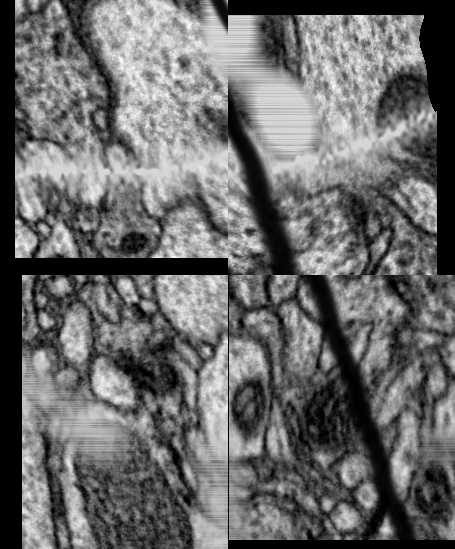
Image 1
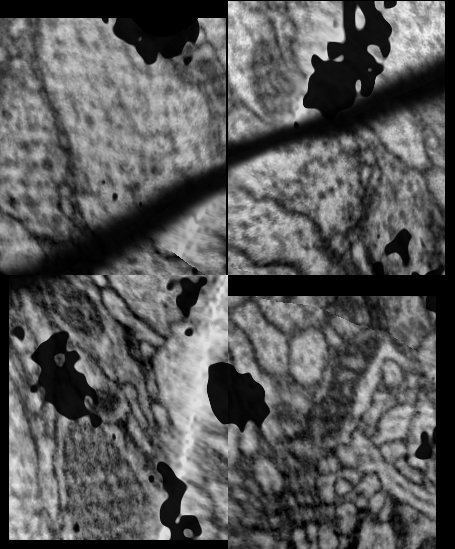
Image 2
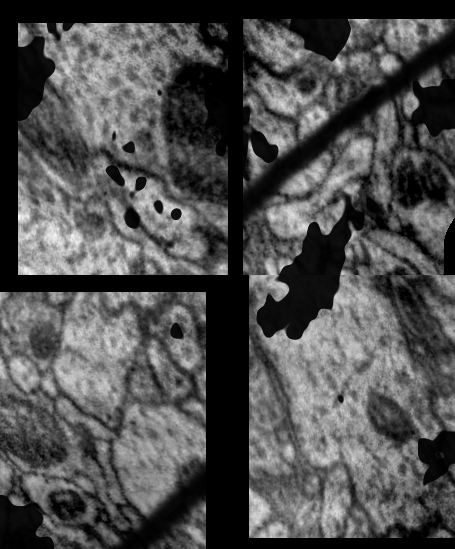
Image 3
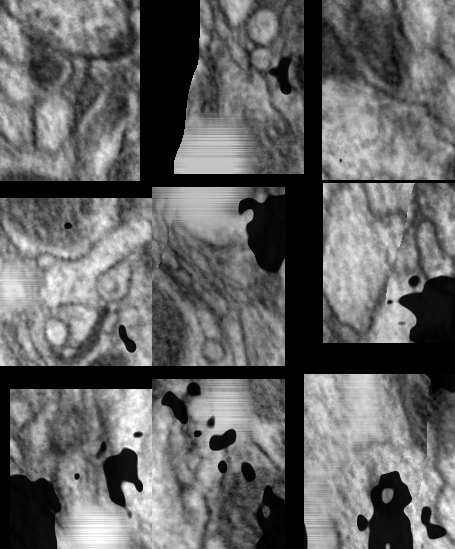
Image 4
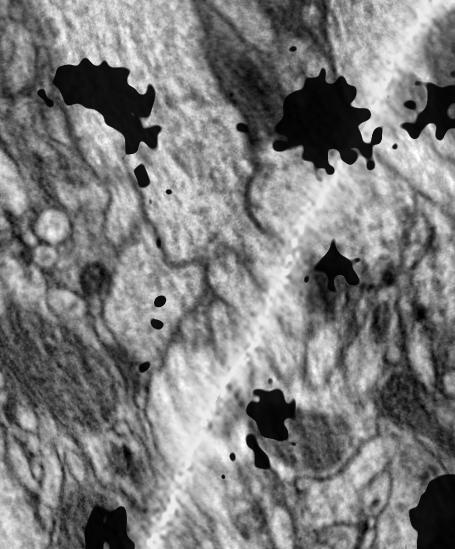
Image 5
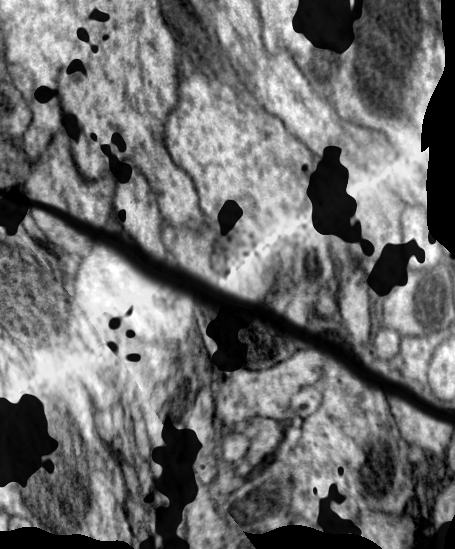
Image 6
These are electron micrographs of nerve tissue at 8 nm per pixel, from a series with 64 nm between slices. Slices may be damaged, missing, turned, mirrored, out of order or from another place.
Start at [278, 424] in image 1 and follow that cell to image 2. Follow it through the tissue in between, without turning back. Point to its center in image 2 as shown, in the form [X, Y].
[269, 477]

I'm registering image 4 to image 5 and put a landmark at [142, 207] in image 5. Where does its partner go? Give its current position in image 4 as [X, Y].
[336, 545]

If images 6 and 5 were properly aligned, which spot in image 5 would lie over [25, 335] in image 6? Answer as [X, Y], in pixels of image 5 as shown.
[77, 424]

